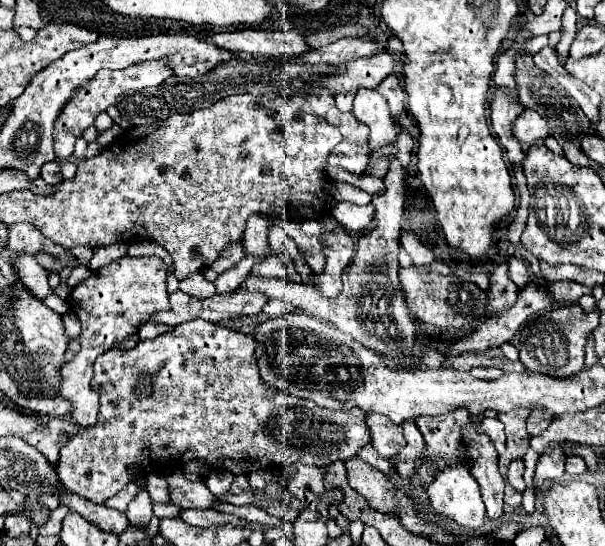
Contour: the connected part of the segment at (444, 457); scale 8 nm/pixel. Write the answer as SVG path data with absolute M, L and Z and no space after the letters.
M464 408L438 416L420 416L416 420L426 440L426 450L420 466L412 474L414 486L432 484L444 466L466 464L460 458L460 428L470 420L471 415Z

